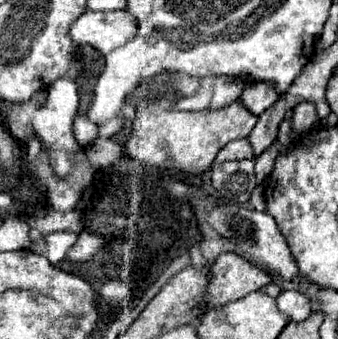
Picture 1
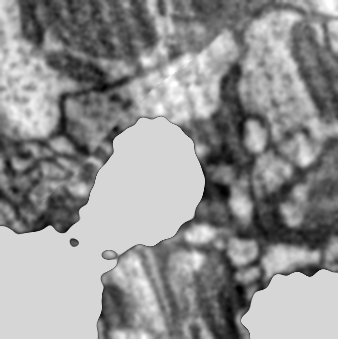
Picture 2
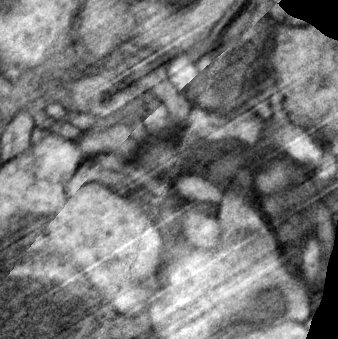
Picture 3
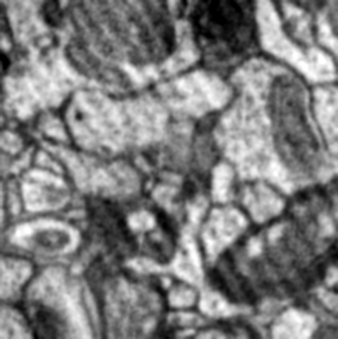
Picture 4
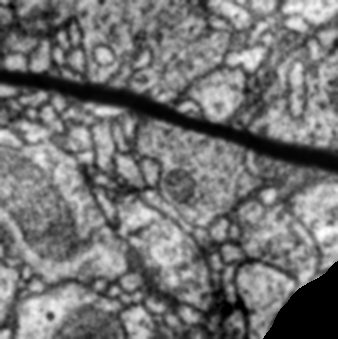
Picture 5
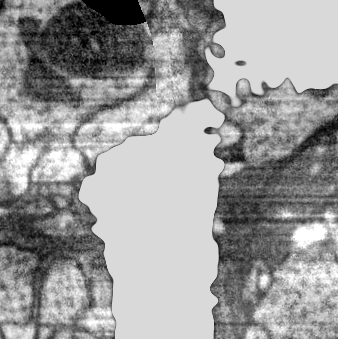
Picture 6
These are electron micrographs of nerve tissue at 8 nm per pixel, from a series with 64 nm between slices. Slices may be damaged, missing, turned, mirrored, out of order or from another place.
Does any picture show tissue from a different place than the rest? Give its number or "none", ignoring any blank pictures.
5

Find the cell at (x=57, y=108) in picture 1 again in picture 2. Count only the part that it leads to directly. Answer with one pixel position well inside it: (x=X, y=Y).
(x=255, y=133)

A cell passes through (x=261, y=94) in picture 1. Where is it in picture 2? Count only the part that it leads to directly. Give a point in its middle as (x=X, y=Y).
(x=61, y=145)

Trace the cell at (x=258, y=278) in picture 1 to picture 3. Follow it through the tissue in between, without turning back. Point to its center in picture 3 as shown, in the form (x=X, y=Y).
(x=105, y=19)

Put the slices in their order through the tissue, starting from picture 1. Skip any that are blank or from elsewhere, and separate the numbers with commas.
1, 4, 2, 3, 6

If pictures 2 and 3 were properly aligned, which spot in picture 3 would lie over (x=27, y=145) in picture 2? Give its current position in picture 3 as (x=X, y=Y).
(x=55, y=133)

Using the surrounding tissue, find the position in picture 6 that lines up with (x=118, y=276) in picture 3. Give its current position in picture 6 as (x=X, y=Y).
(x=164, y=61)

